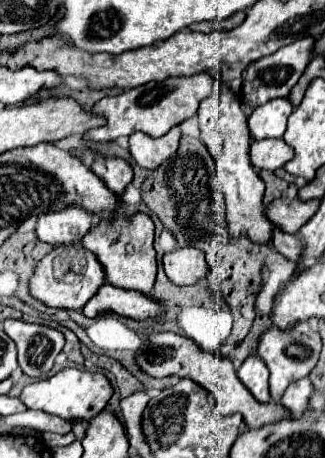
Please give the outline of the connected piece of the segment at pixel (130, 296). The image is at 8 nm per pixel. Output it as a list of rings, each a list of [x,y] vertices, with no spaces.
[[[103,284],[97,294],[83,306],[83,314],[87,318],[95,318],[99,314],[113,312],[117,316],[127,316],[133,320],[145,320],[159,316],[163,312],[163,304],[153,298],[145,298],[135,290],[121,290],[109,284]]]

